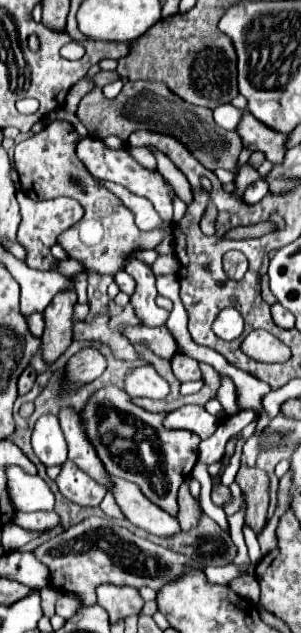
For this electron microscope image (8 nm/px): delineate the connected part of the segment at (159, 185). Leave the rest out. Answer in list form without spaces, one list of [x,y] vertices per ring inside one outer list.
[[[83,138],[77,146],[77,156],[79,160],[87,166],[87,170],[99,178],[99,180],[109,180],[109,182],[115,182],[115,184],[121,184],[125,186],[131,194],[137,194],[137,196],[145,196],[147,200],[153,202],[155,210],[159,212],[161,220],[173,220],[173,188],[163,180],[163,176],[159,172],[151,172],[147,168],[143,168],[141,164],[137,164],[137,160],[125,152],[125,150],[111,150],[103,144],[103,140],[97,140],[97,138]]]

